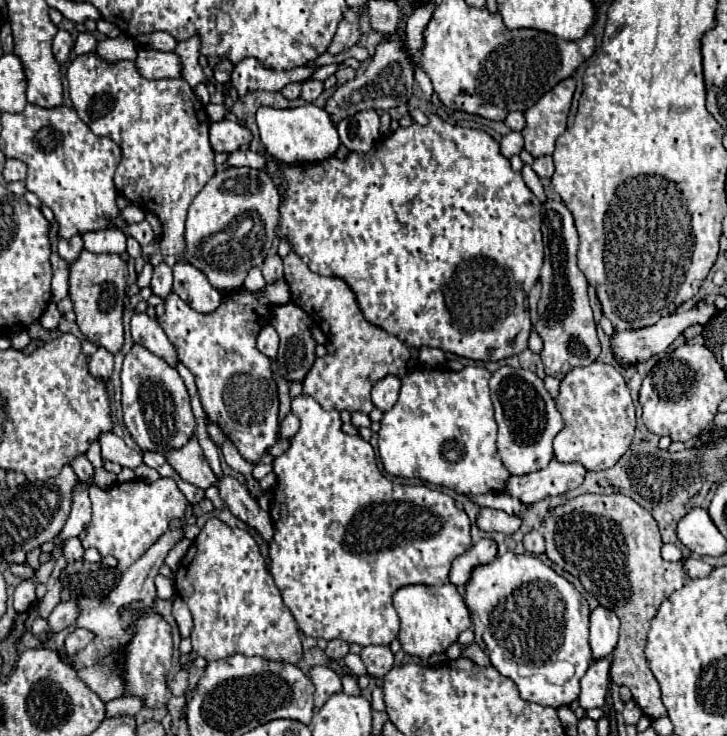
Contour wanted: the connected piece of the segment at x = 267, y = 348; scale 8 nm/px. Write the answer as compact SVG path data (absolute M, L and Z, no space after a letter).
M265 325L257 337L257 349L267 355L269 359L275 359L277 355L277 347L279 347L279 335L271 325Z

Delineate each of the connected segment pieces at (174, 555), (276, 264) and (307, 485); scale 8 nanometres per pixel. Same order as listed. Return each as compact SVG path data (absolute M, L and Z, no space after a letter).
M181 539L181 541L179 541L179 543L177 543L169 553L167 553L167 557L165 557L165 565L169 565L171 571L175 571L175 569L179 567L179 563L181 563L183 555L187 553L189 545L191 545L189 539Z
M273 255L273 257L265 259L265 265L263 265L263 277L265 277L267 283L275 283L275 281L283 279L283 265L281 265L279 255Z
M303 395L293 399L291 411L301 419L301 429L293 437L291 447L273 461L273 473L277 475L277 485L273 489L273 505L271 505L275 535L273 535L273 541L269 543L269 557L271 557L269 571L275 579L275 585L279 587L281 595L283 595L285 605L293 613L293 617L299 625L299 631L303 635L309 635L309 637L315 637L315 639L321 637L325 641L343 639L347 643L359 643L361 647L389 645L399 635L399 617L397 617L397 611L393 609L393 603L391 603L393 593L397 589L405 587L405 585L417 585L417 583L421 583L421 585L443 585L443 583L447 583L453 561L471 547L471 533L469 533L471 521L469 521L469 517L463 509L455 507L455 499L445 491L437 491L437 489L431 489L427 485L397 485L397 483L391 483L377 469L373 447L367 441L363 441L361 437L357 437L357 435L351 437L351 435L345 435L341 431L341 419L339 419L337 411L325 411L313 397L303 397Z

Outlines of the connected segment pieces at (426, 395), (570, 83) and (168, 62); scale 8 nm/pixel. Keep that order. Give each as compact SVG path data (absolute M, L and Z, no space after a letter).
M415 367L411 369L403 379L401 379L401 391L399 391L399 401L395 403L395 407L387 413L383 413L381 419L381 429L379 429L379 457L383 461L383 467L389 475L393 477L401 477L401 479L421 479L439 487L447 487L455 493L463 493L463 495L479 495L479 493L491 493L491 491L501 491L509 471L505 469L505 465L501 463L497 445L495 445L495 437L497 437L497 423L493 419L493 405L489 399L489 377L491 373L485 367L465 367L463 371L449 371L449 369L427 369L427 367Z
M567 77L525 111L527 123L521 135L525 139L525 149L535 159L553 153L555 139L567 127L567 113L571 107L573 93L575 93L575 79Z
M139 49L135 65L137 65L137 71L141 73L141 77L145 77L145 79L181 77L181 61L177 61L175 53Z

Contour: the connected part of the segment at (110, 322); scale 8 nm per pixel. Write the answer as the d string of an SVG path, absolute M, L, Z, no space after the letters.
M83 251L79 261L73 265L69 275L69 297L73 299L73 309L77 315L77 325L81 333L97 347L109 353L119 353L123 347L123 301L127 287L127 263L121 255L97 255Z

